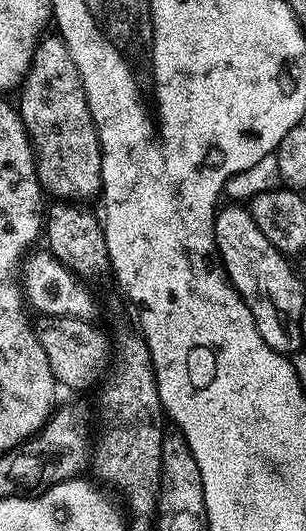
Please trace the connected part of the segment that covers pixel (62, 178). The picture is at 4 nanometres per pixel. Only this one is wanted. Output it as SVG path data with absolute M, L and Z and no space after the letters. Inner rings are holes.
M52 35L38 42L31 56L31 65L27 70L18 90L17 108L19 118L27 128L31 144L35 146L35 166L39 171L39 184L55 199L85 199L100 192L103 188L101 179L101 147L91 112L85 99L85 87L81 83L81 75L77 71L77 63L73 63L73 55L69 55L63 38Z

